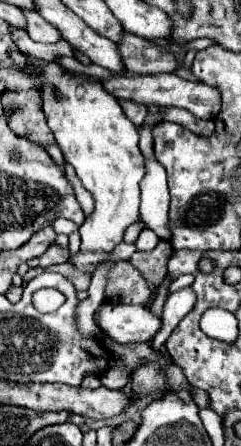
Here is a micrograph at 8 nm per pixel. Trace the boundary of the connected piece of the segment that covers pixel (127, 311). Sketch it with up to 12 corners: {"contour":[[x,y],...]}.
{"contour":[[101,303],[95,323],[119,345],[149,341],[161,319],[147,307]]}

